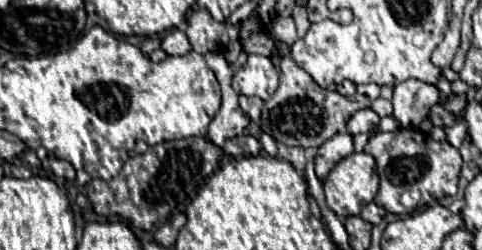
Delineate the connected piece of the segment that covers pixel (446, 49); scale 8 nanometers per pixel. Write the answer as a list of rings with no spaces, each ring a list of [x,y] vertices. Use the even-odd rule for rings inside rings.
[[[452,23],[452,29],[448,31],[448,35],[444,37],[444,41],[434,49],[432,53],[432,63],[438,67],[446,67],[452,63],[458,47],[460,47],[460,35],[458,35],[458,27],[460,23]],[[454,33],[454,35],[450,35]]]

